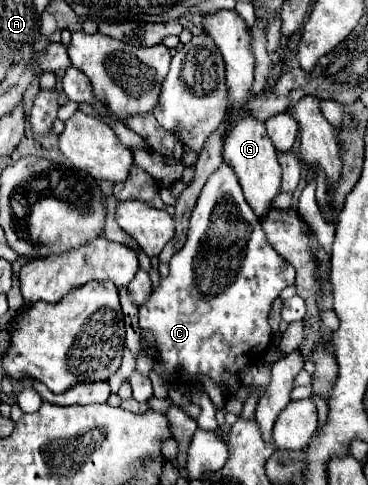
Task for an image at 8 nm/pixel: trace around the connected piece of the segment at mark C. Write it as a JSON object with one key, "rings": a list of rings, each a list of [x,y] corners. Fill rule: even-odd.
{"rings":[[[225,163],[205,183],[189,219],[187,241],[171,257],[169,265],[173,279],[163,281],[151,293],[149,301],[139,307],[141,329],[151,329],[157,335],[159,357],[165,363],[165,369],[171,369],[175,373],[187,371],[195,377],[209,375],[215,383],[221,385],[225,393],[237,391],[237,373],[245,365],[251,365],[253,359],[263,355],[265,349],[271,345],[271,329],[267,323],[267,315],[273,299],[279,297],[279,293],[287,285],[295,283],[295,269],[283,257],[279,257],[275,249],[265,241],[261,219],[251,211],[249,203],[243,197],[237,175]],[[191,267],[195,267],[197,273],[195,281],[191,281]]]}

